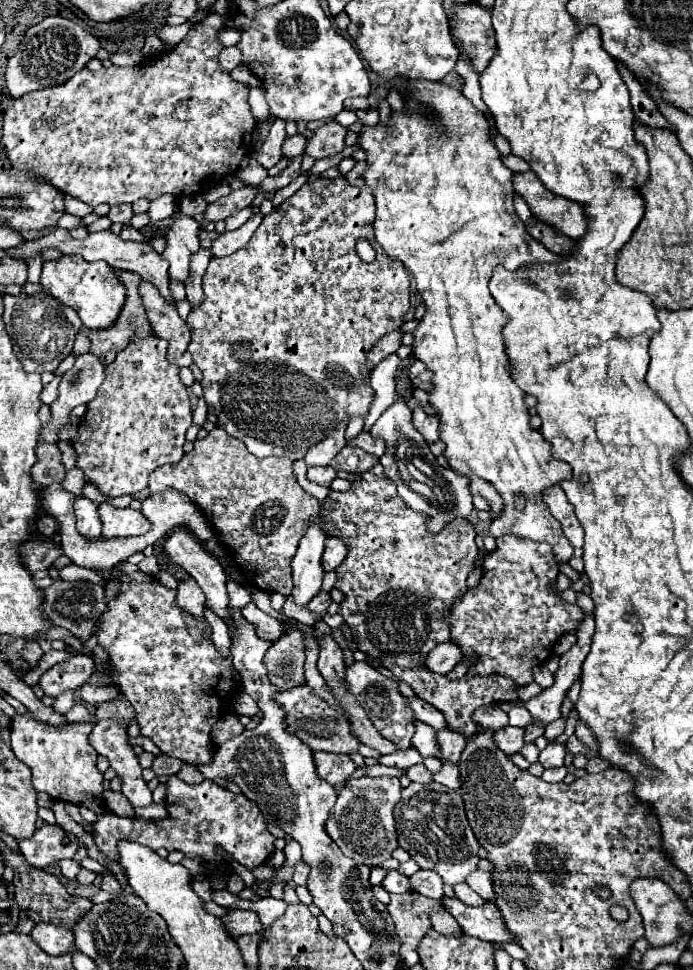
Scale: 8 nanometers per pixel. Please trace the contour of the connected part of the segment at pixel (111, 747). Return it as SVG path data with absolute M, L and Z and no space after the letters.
M114 719L98 721L90 735L90 745L110 759L110 767L122 781L122 793L132 803L132 807L146 807L152 803L152 791L142 779L142 769L138 765L136 753L128 743L126 725Z

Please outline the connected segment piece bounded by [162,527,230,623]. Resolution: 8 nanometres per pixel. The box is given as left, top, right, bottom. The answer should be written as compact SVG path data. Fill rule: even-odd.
M178 527L178 529L166 539L164 545L162 545L162 549L164 549L164 553L168 555L170 563L180 565L182 569L186 569L186 573L200 585L200 589L202 589L204 595L206 595L206 603L204 603L204 605L206 605L210 611L214 611L224 623L230 621L230 599L226 597L226 575L224 575L224 569L222 569L222 565L220 565L218 557L210 555L210 553L204 549L204 545L202 545L188 529L184 529L184 527Z

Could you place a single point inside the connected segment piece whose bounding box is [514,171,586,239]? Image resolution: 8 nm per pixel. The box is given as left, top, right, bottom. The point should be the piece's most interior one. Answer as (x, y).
(564, 215)

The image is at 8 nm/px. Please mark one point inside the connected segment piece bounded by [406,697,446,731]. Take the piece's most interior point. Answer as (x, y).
(423, 711)

